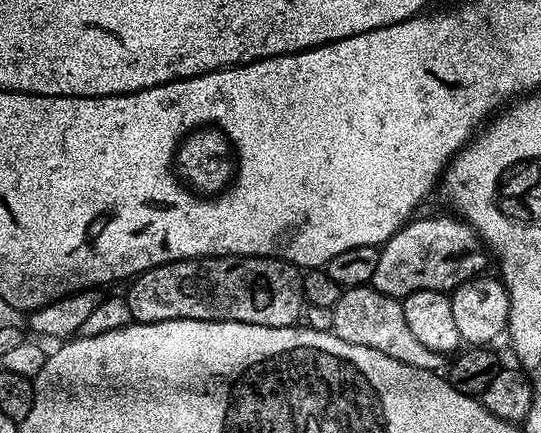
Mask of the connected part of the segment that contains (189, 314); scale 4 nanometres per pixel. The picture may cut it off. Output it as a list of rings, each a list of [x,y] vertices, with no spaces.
[[[229,256],[226,258],[205,258],[199,263],[200,266],[192,274],[193,263],[185,260],[183,262],[173,262],[159,269],[149,270],[137,277],[131,283],[132,291],[126,294],[126,301],[133,319],[137,323],[142,322],[165,322],[166,320],[178,320],[179,318],[193,318],[194,320],[202,320],[203,322],[245,322],[246,324],[254,324],[255,326],[269,326],[270,328],[282,328],[283,326],[295,326],[301,321],[302,310],[300,314],[300,306],[305,305],[304,287],[302,285],[302,274],[297,267],[291,262],[282,262],[278,258],[238,258]]]

